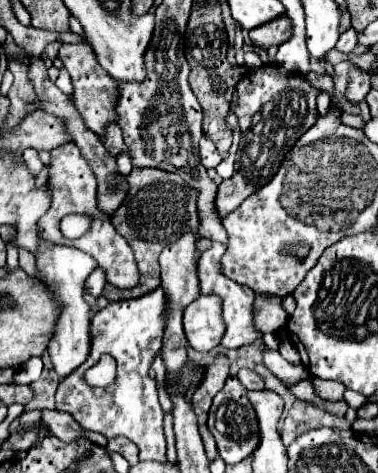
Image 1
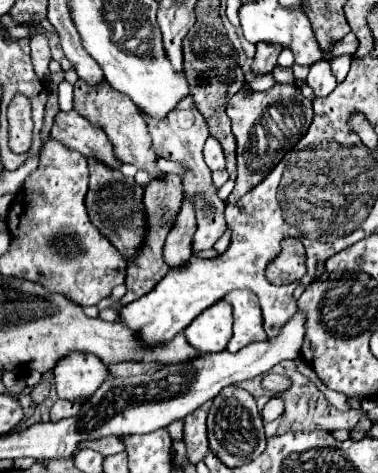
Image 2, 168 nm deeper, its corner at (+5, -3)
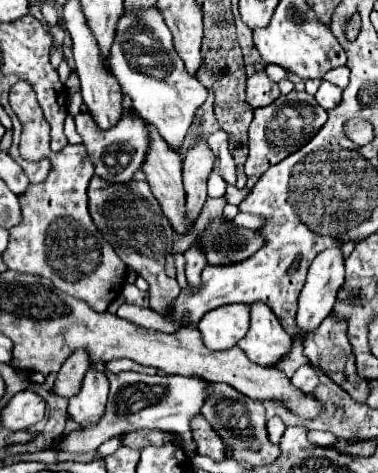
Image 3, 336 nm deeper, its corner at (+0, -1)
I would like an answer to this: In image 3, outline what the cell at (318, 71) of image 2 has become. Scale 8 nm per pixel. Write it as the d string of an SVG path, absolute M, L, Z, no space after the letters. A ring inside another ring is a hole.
M321 79L321 87L319 87L319 91L315 93L315 99L317 99L317 103L319 103L323 109L331 109L331 107L339 105L341 93L343 93L343 89L339 89L337 85Z

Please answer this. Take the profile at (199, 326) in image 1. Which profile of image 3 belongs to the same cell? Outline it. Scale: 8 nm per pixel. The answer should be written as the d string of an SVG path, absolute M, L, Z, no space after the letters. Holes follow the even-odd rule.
M243 303L221 305L207 313L197 323L197 329L207 349L223 351L235 347L249 329L249 307Z

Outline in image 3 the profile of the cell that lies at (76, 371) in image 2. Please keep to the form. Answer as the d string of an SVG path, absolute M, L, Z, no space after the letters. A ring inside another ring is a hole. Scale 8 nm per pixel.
M89 367L79 393L69 397L69 415L79 423L87 421L97 421L101 413L105 411L105 401L107 401L107 391L109 391L109 379L103 371Z

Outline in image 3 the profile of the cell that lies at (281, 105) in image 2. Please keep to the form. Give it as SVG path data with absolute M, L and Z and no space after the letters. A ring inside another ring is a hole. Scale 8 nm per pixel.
M291 91L287 95L279 95L271 105L257 107L253 111L253 121L249 125L249 155L245 161L245 173L247 173L247 189L253 189L253 185L259 181L259 177L277 161L283 161L293 151L301 149L305 141L309 141L317 129L327 121L325 109L317 105L315 97L307 91Z

